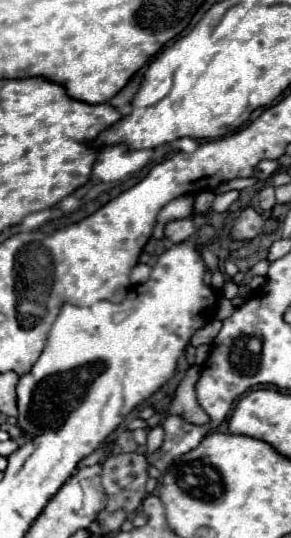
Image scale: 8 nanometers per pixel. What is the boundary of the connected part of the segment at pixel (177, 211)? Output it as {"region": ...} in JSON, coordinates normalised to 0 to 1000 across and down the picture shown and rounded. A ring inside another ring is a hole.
{"region":[[[625,362],[612,370],[591,370],[543,400],[543,418],[529,426],[529,437],[522,444],[557,444],[564,441],[564,418],[577,411],[598,411],[598,407],[632,407],[632,403],[653,403],[660,400],[660,388],[667,388],[667,362]]]}

